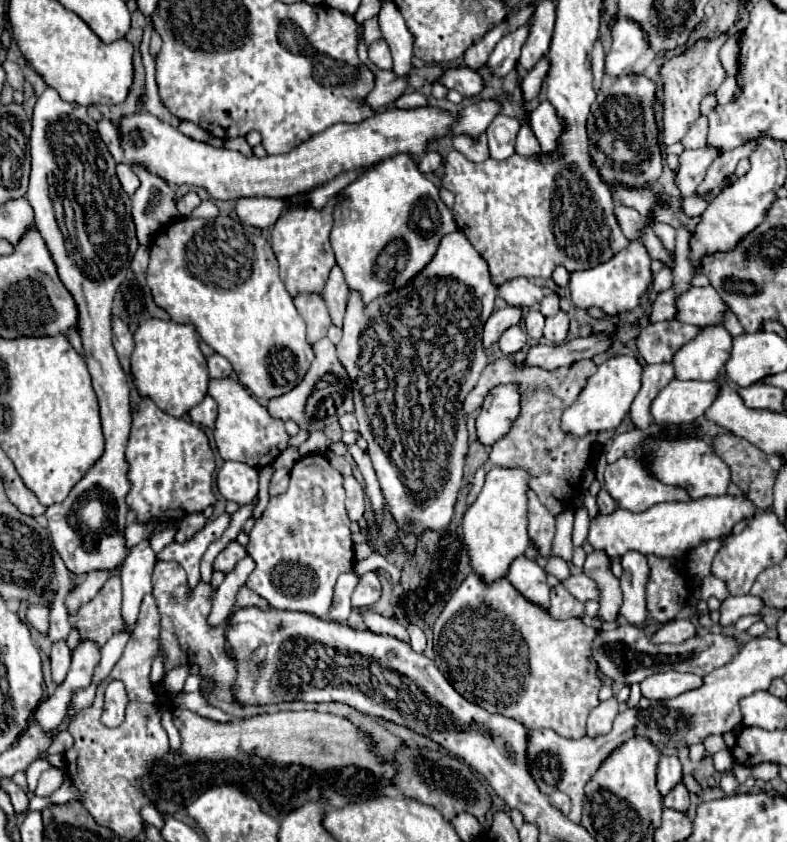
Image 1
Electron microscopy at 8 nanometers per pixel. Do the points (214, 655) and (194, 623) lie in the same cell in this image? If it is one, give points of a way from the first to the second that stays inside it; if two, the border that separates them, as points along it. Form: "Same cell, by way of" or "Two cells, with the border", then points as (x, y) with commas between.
Same cell, by way of (214, 653)

